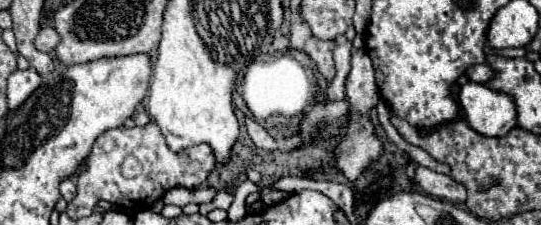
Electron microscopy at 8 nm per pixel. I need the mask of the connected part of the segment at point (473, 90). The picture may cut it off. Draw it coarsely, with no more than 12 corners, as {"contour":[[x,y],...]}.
{"contour":[[484,84],[460,88],[468,126],[504,136],[516,126],[512,98]]}

